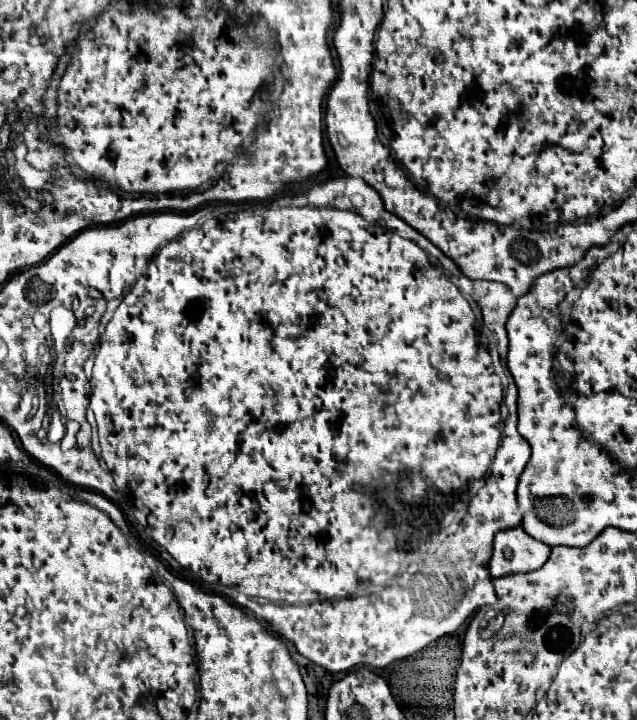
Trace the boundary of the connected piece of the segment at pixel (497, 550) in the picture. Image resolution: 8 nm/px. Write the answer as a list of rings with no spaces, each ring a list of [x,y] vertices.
[[[514,527],[496,533],[488,569],[492,577],[502,577],[508,573],[524,573],[542,567],[548,555],[550,555],[548,545],[526,535],[522,527]]]

